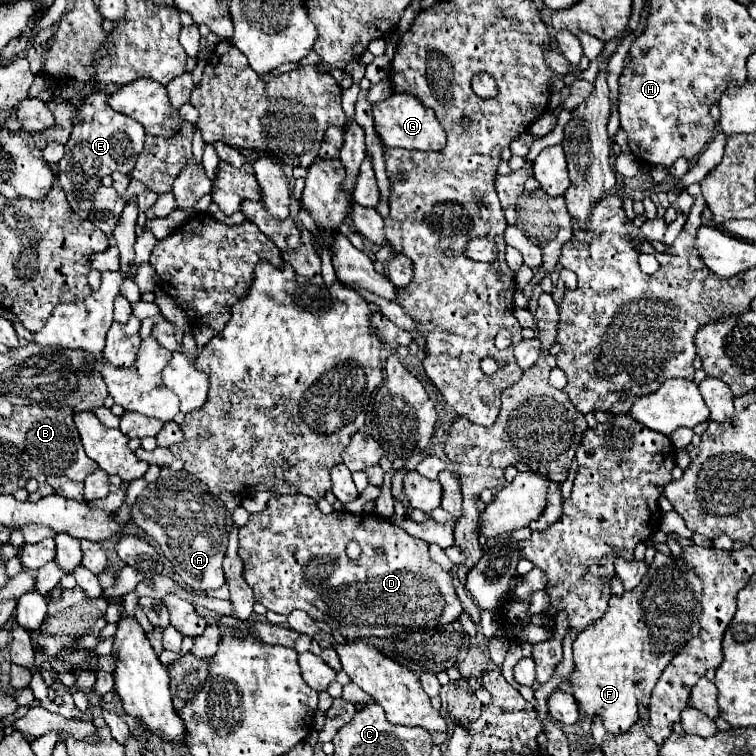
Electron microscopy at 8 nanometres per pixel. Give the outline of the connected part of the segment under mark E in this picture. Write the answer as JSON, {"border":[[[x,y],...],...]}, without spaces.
{"border":[[[96,93],[88,97],[80,107],[82,123],[74,123],[72,135],[68,139],[66,155],[58,163],[58,179],[66,193],[66,199],[70,207],[82,217],[88,219],[92,211],[90,195],[100,187],[100,181],[104,175],[112,175],[114,171],[120,171],[124,175],[132,173],[132,167],[136,167],[136,159],[142,153],[144,143],[144,127],[122,115],[116,113],[112,107],[108,107],[108,93]]]}

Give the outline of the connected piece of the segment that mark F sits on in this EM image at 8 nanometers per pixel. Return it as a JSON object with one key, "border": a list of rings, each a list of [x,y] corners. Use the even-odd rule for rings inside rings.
{"border":[[[656,551],[654,563],[648,569],[650,573],[640,581],[638,587],[626,591],[624,595],[612,595],[608,601],[606,613],[586,627],[578,639],[574,641],[574,675],[572,675],[572,689],[574,697],[580,705],[582,715],[594,717],[596,713],[604,719],[604,727],[610,733],[624,733],[638,721],[638,703],[648,705],[652,689],[656,687],[662,671],[668,667],[672,657],[684,647],[688,639],[694,639],[700,631],[700,595],[702,595],[702,581],[692,567],[684,563],[682,555],[664,555]]]}

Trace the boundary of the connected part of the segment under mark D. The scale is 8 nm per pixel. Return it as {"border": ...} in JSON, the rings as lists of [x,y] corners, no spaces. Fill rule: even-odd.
{"border":[[[278,495],[278,497],[272,497],[268,501],[268,507],[260,513],[252,513],[248,523],[244,527],[240,527],[240,549],[238,549],[238,555],[242,557],[244,561],[244,579],[246,583],[252,587],[254,591],[254,597],[256,601],[260,601],[268,611],[276,611],[276,613],[282,613],[282,615],[290,615],[294,609],[302,609],[306,611],[314,621],[324,621],[328,623],[332,629],[338,629],[342,633],[342,637],[350,639],[350,641],[356,641],[356,639],[368,639],[368,637],[392,637],[396,633],[402,633],[402,631],[418,631],[418,629],[430,629],[430,627],[438,627],[438,625],[446,625],[446,623],[452,623],[458,619],[460,611],[462,611],[462,605],[454,593],[454,585],[452,585],[452,577],[448,575],[448,571],[444,571],[438,563],[432,563],[430,557],[428,557],[428,543],[422,541],[422,539],[416,539],[412,535],[408,535],[402,527],[394,525],[390,519],[382,517],[382,515],[376,515],[376,513],[348,513],[348,511],[334,511],[330,515],[324,515],[318,507],[316,507],[316,501],[314,499],[308,499],[306,495]],[[350,541],[356,541],[362,549],[360,557],[358,559],[350,559],[346,555],[346,545]],[[380,547],[384,549],[384,555],[378,557],[374,555],[374,549]]]}

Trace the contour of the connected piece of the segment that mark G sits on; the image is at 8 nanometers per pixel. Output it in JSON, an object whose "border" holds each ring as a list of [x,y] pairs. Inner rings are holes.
{"border":[[[392,93],[388,99],[376,103],[372,107],[374,125],[386,147],[404,147],[404,149],[420,149],[420,151],[440,151],[446,145],[444,129],[436,119],[434,111],[424,107],[420,99],[410,93]]]}

